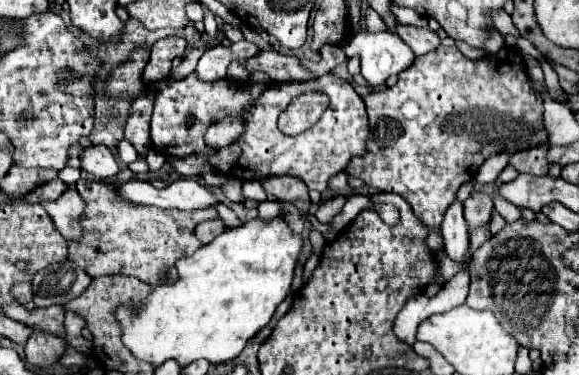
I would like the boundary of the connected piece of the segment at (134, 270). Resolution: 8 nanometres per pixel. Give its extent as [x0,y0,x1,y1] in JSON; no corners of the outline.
[68,179,218,285]

